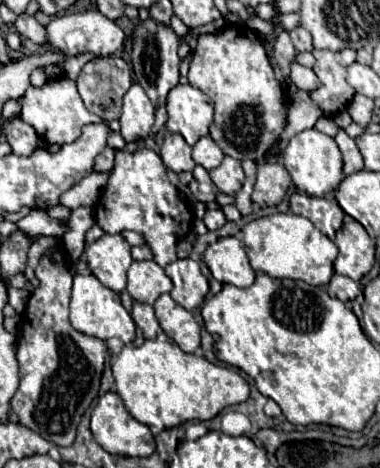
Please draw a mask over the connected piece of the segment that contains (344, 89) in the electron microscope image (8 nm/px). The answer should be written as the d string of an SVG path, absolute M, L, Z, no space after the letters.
M313 50L313 56L317 58L315 74L321 80L321 88L313 90L313 100L325 110L327 116L335 116L347 108L351 102L355 90L347 84L347 68L337 62L335 52L329 50Z

